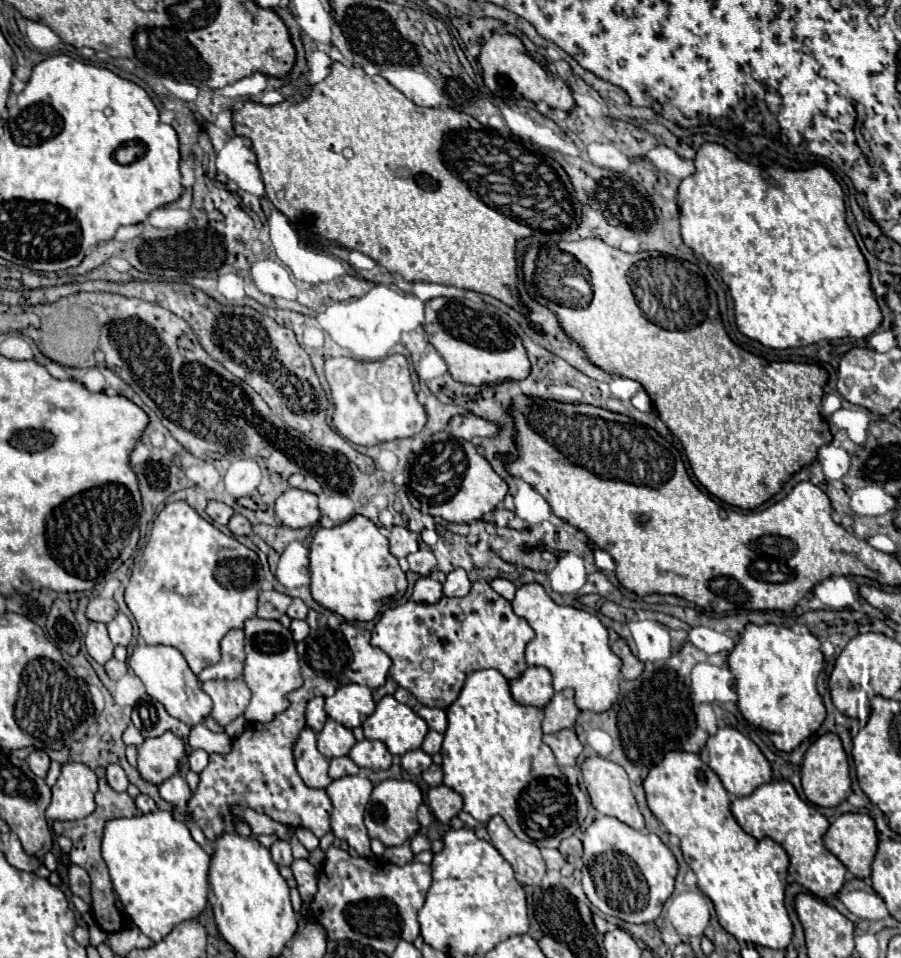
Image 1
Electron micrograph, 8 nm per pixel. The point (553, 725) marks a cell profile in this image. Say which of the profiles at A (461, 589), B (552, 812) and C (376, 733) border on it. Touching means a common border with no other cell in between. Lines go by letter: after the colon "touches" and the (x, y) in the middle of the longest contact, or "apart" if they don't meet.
A: apart
B: touches (542, 721)
C: apart

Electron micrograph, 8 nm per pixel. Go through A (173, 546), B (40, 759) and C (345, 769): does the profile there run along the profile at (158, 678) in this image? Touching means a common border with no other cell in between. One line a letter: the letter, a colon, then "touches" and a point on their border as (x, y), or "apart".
A: touches (175, 649)
B: apart
C: apart

